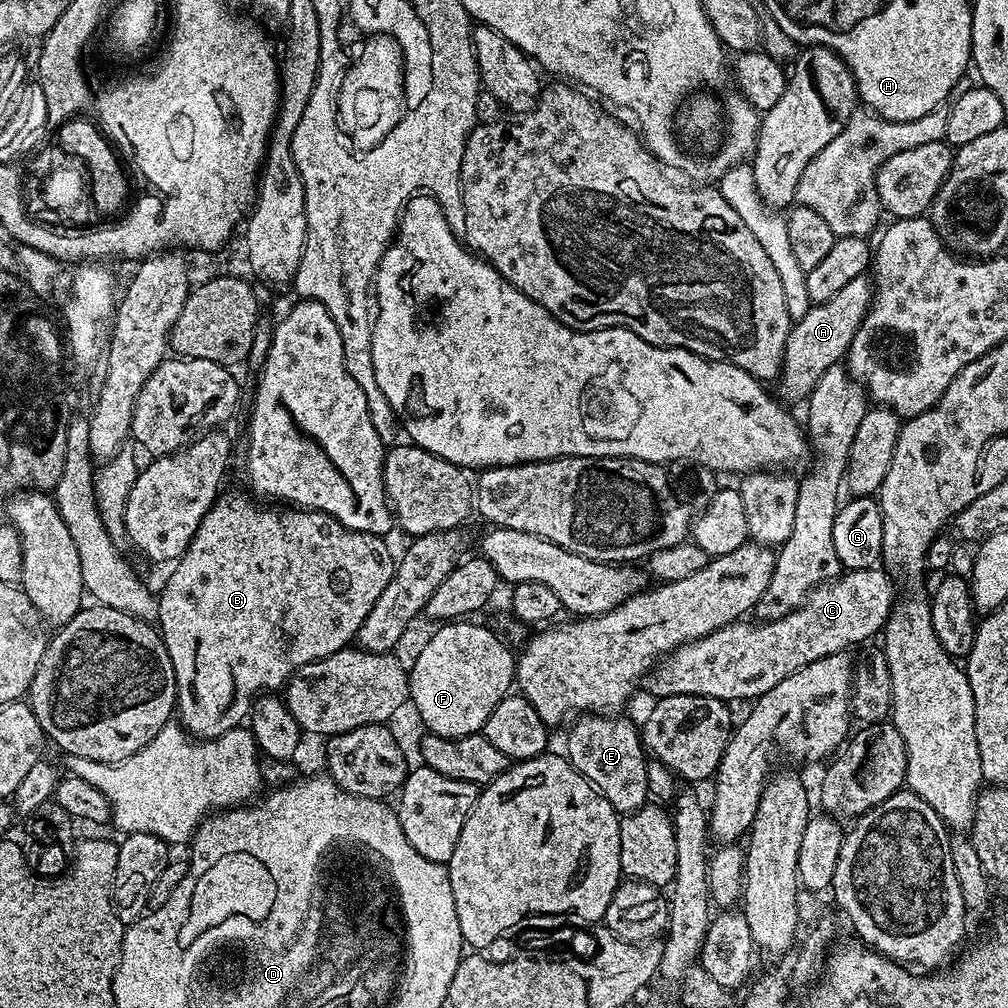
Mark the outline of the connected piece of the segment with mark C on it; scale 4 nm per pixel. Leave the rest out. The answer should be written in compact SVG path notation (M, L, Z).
M877 566L874 568L853 568L845 571L843 574L836 577L835 580L829 580L826 584L820 584L808 597L804 600L801 607L794 609L790 614L786 614L777 620L766 620L763 622L751 622L741 618L735 624L727 624L718 630L714 630L710 634L706 634L700 640L689 640L688 643L676 648L673 652L668 653L667 657L661 659L656 667L648 673L646 677L646 685L653 692L653 697L659 698L662 696L709 696L710 698L718 698L725 702L733 702L732 700L748 700L747 702L755 701L757 696L766 694L766 690L774 690L774 686L778 686L778 682L782 682L782 678L786 678L790 674L794 674L794 670L798 670L802 666L806 666L810 662L818 662L818 658L826 658L830 654L838 654L839 652L848 652L852 650L855 644L863 645L865 642L871 641L871 636L883 629L885 622L888 620L889 614L892 613L892 605L897 599L897 585L894 583L893 577L889 575L883 567Z

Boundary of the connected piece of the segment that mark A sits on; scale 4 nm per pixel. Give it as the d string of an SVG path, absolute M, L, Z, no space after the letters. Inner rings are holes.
M867 275L859 276L838 290L827 302L811 305L806 315L793 323L787 338L784 365L780 375L783 394L781 397L785 401L807 399L814 386L821 380L822 374L843 361L858 326L868 313L873 291L871 279Z

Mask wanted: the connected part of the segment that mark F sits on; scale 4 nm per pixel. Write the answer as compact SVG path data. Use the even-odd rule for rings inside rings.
M472 620L449 621L439 625L439 628L421 648L414 664L409 669L409 699L412 706L415 706L421 720L424 722L426 729L431 735L445 736L451 740L456 740L459 736L477 735L484 727L486 718L493 713L495 706L506 695L509 695L513 684L515 683L515 655L511 654L509 648L497 638L497 636L488 628L474 624Z

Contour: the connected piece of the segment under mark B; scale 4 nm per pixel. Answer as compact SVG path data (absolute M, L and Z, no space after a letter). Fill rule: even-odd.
M221 491L212 508L202 518L190 546L186 546L180 559L171 565L172 573L169 574L164 589L158 592L156 620L160 637L166 646L166 654L170 654L170 662L174 666L178 720L184 731L194 734L197 740L216 740L231 728L241 727L249 719L252 701L261 695L262 690L283 689L292 675L302 666L312 664L316 660L324 660L330 654L349 647L355 641L362 622L366 622L366 614L370 614L374 602L382 598L382 590L390 586L390 578L394 578L398 563L397 557L395 555L392 557L392 552L388 549L389 541L383 536L350 530L325 512L307 510L279 512L276 509L279 507L257 502L247 491L244 492Z

